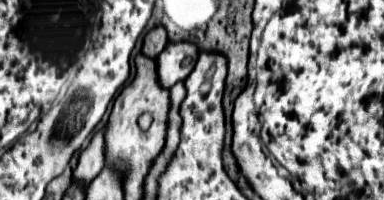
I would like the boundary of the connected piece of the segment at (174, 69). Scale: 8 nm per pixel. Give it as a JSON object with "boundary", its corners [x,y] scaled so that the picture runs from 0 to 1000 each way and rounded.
{"boundary":[[[490,205],[438,215],[432,245],[411,275],[411,375],[422,435],[443,445],[453,415],[479,405],[505,345],[516,295],[516,235]]]}

